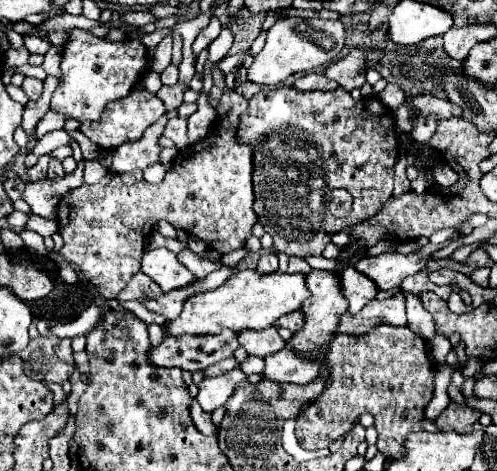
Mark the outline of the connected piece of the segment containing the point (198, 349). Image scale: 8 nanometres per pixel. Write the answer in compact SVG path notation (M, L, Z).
M163 326L163 342L151 346L149 360L153 360L155 366L177 366L195 372L233 356L237 348L237 332L229 328L215 336L167 336Z

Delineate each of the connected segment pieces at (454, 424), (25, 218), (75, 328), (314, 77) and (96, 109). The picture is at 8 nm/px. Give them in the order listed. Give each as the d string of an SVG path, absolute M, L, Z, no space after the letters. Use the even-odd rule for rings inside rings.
M451 402L449 408L447 408L447 412L445 412L447 424L451 428L455 428L455 430L461 430L461 432L465 432L471 424L475 424L479 420L479 416L481 416L479 410L471 410L469 406L455 404L455 402Z
M13 212L13 214L9 214L7 216L7 222L9 222L9 228L13 228L15 232L21 232L23 228L25 228L25 224L29 222L29 218L31 218L31 214L25 214L25 212Z
M93 304L93 306L85 308L75 320L53 326L51 332L53 332L59 340L63 340L63 338L75 338L75 336L87 336L87 334L99 324L101 318L103 318L101 306L95 306L95 304Z
M305 74L301 78L295 80L293 88L295 90L335 90L339 84L335 84L335 80L329 80L323 74Z
M71 30L61 48L63 84L57 86L51 98L51 110L63 114L67 120L75 118L79 124L97 122L107 102L125 98L149 70L147 48L139 40L109 42L87 30Z

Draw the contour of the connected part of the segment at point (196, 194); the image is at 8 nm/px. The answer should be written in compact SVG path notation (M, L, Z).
M217 64L211 66L211 76L213 76L213 86L223 90L221 100L217 104L215 132L209 134L205 140L193 144L191 148L187 146L187 148L179 150L179 154L177 154L175 162L171 164L171 170L167 172L163 182L149 184L147 180L139 180L135 184L125 186L117 172L107 172L97 184L83 184L59 198L57 220L59 220L59 234L65 240L61 254L85 278L89 278L105 298L115 298L117 292L129 282L129 278L135 272L139 272L145 236L149 236L151 226L158 224L159 220L167 221L175 228L185 230L187 234L205 240L211 248L219 250L221 254L243 248L247 236L251 234L253 224L257 222L257 216L253 210L255 196L253 196L253 176L251 176L253 152L251 152L249 144L241 144L237 140L239 116L243 114L243 110L247 110L249 100L225 86L225 76Z

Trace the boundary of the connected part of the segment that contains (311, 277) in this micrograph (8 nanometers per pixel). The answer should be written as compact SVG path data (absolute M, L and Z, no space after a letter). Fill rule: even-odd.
M311 270L307 274L307 288L311 292L311 298L305 300L301 310L305 312L305 326L301 332L293 334L293 338L287 342L289 348L293 348L299 354L315 354L321 348L327 348L331 342L331 332L337 330L339 316L347 312L347 298L343 296L343 288L339 288L339 274L329 270Z

